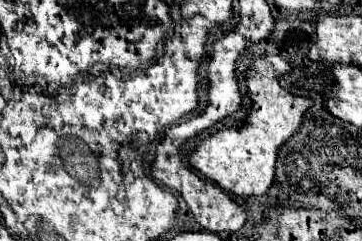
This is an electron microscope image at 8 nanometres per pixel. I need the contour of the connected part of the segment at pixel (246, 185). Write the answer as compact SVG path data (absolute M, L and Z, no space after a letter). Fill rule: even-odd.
M278 56L278 64L272 66L264 58L256 58L246 72L246 86L250 96L250 108L246 110L246 118L240 128L226 128L208 138L200 140L192 152L188 154L190 164L216 182L222 190L234 196L260 196L266 194L274 180L274 164L278 148L298 130L298 124L310 108L312 100L304 96L296 96L286 92L278 76L286 74L292 66Z

